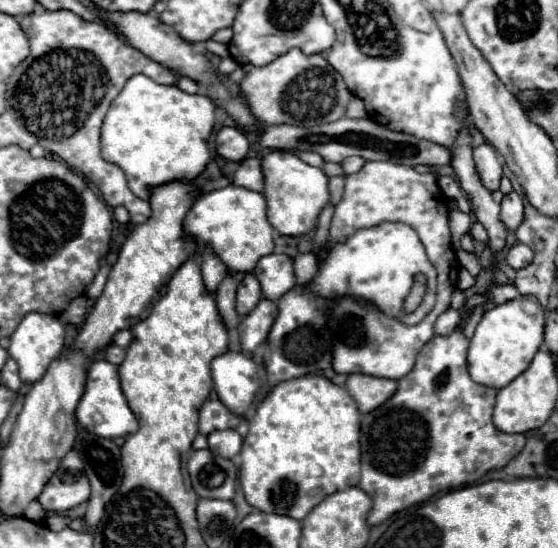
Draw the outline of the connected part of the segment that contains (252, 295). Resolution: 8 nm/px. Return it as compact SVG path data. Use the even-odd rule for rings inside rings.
M244 274L240 286L238 286L238 294L236 294L236 312L240 318L244 318L248 312L252 312L256 308L256 302L260 302L262 298L262 290L260 284L256 282L256 278L252 274Z

